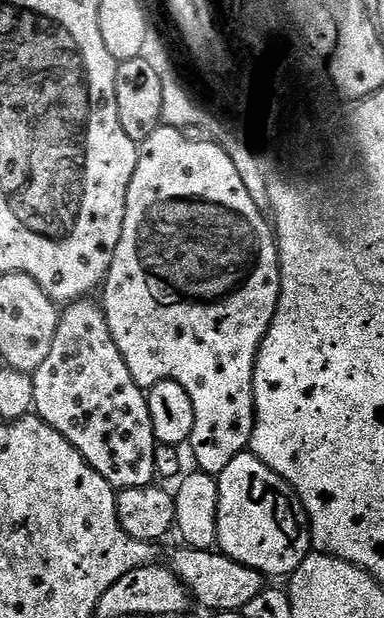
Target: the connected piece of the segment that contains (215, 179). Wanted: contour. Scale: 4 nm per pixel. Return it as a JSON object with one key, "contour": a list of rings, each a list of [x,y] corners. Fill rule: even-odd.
{"contour":[[[167,124],[151,131],[151,135],[147,135],[147,139],[140,142],[135,175],[131,175],[131,187],[127,187],[123,235],[119,239],[119,247],[115,251],[109,274],[105,276],[104,289],[103,308],[107,327],[111,327],[115,347],[119,347],[127,363],[127,371],[131,371],[135,383],[146,391],[161,381],[174,381],[179,383],[179,387],[183,387],[183,391],[187,391],[187,395],[191,395],[191,407],[195,407],[195,427],[189,436],[187,449],[193,452],[193,457],[197,460],[196,468],[200,472],[220,475],[223,467],[227,467],[227,463],[231,463],[235,455],[248,450],[255,427],[253,380],[257,352],[271,327],[271,319],[275,319],[281,294],[281,264],[277,258],[277,238],[266,214],[255,203],[255,199],[251,199],[251,191],[247,191],[243,179],[239,179],[239,171],[235,171],[235,163],[231,163],[231,155],[227,155],[224,144],[213,139],[207,142],[186,140],[179,129],[173,129]]]}

